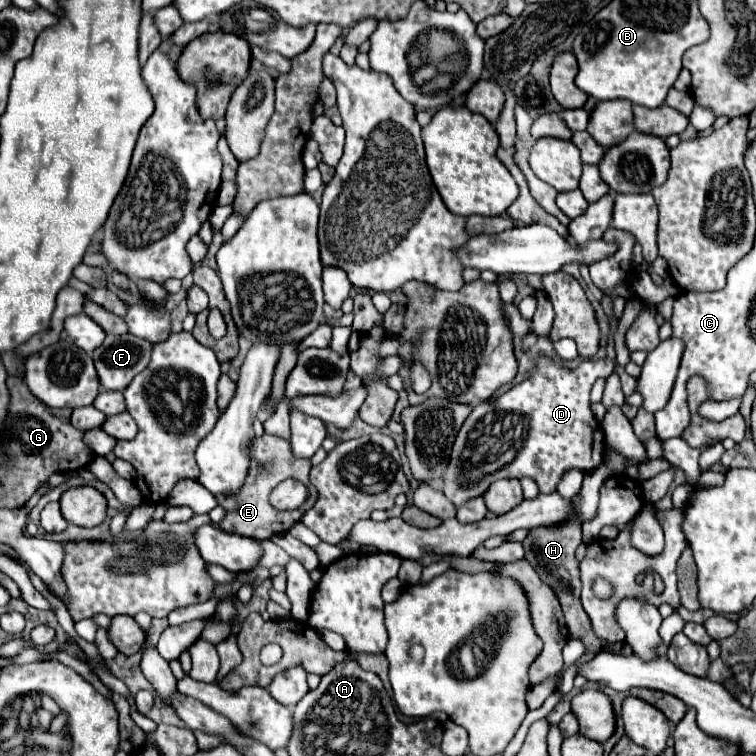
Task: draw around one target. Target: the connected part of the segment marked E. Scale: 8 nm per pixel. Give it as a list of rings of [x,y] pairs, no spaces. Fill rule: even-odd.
[[[264,433],[262,437],[254,437],[254,443],[250,445],[250,467],[248,467],[248,475],[246,475],[244,485],[240,487],[240,491],[236,495],[226,495],[226,493],[216,495],[218,505],[228,511],[224,515],[224,519],[220,521],[220,529],[226,533],[238,533],[238,535],[254,537],[254,539],[270,539],[272,535],[286,533],[294,523],[298,523],[304,517],[304,513],[318,499],[318,491],[308,483],[310,469],[312,469],[310,459],[294,457],[290,441],[286,441],[282,437],[268,435],[268,433]],[[288,477],[302,481],[310,489],[310,499],[304,503],[304,507],[300,507],[300,513],[288,513],[288,511],[280,513],[268,501],[268,495],[272,493],[272,489]]]

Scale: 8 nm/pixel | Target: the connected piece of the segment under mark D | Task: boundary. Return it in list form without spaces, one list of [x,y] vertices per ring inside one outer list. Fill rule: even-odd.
[[[538,355],[534,359],[534,369],[528,379],[514,385],[510,391],[500,395],[494,401],[484,401],[472,409],[468,419],[464,421],[462,429],[456,435],[452,445],[448,467],[442,475],[442,491],[444,495],[456,505],[462,507],[466,501],[474,497],[482,497],[486,489],[506,477],[530,477],[538,483],[542,493],[554,493],[560,477],[570,471],[578,469],[582,473],[594,471],[598,465],[604,463],[606,457],[606,443],[604,431],[590,411],[590,389],[598,377],[612,375],[612,361],[610,359],[584,359],[576,369],[568,369],[564,363],[558,363],[546,355]]]

